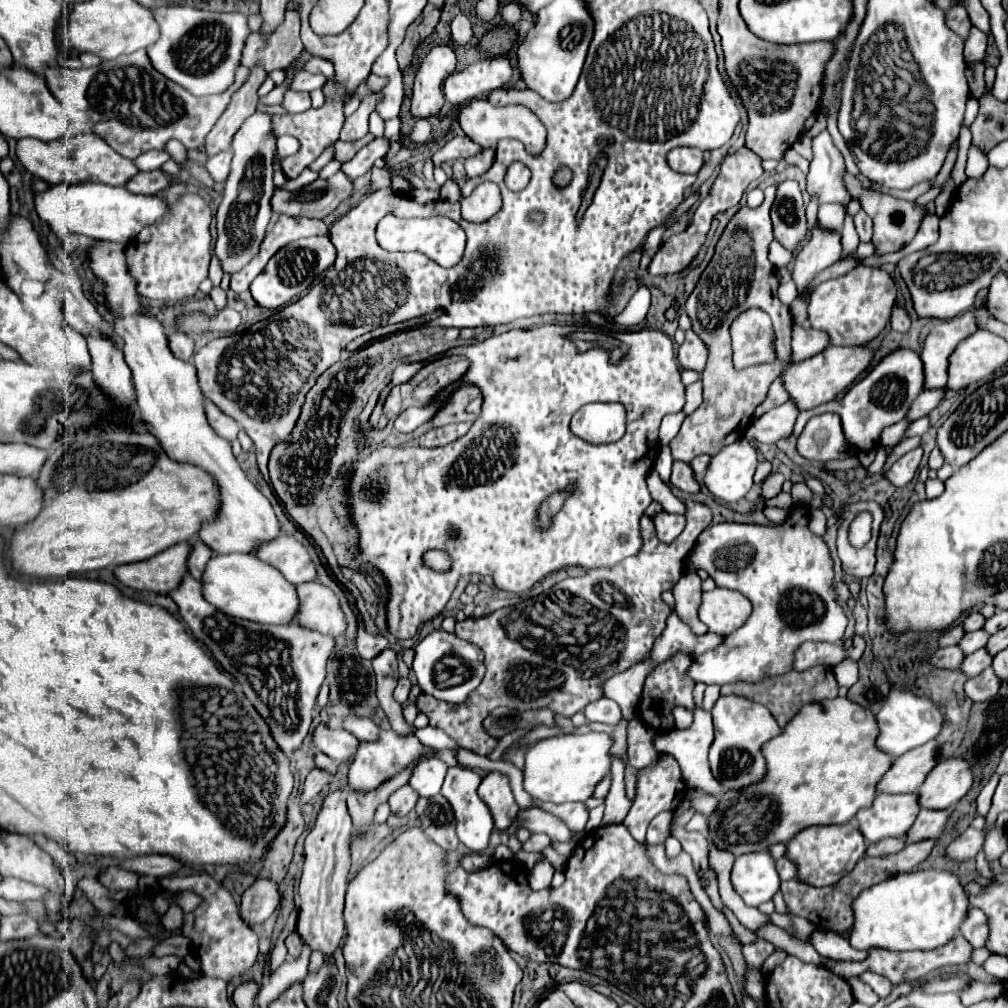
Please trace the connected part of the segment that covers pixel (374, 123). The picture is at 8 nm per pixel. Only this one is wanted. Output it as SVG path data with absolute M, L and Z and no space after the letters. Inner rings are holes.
M375 111L369 117L369 132L376 138L384 136L384 120Z

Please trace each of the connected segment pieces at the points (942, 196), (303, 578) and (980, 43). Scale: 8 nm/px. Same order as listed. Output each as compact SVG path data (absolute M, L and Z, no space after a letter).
M950 177L944 183L942 192L935 199L935 214L937 216L942 217L945 214L950 202L955 195L955 190L956 185Z
M280 534L278 538L258 546L258 550L254 550L254 554L262 562L280 570L282 576L286 576L286 580L290 584L316 580L316 570L308 558L308 552L294 536Z
M972 26L970 38L964 42L964 58L966 58L968 62L978 62L978 60L982 62L984 56L986 56L986 46L988 46L986 34L982 34L980 30L976 30L976 28Z

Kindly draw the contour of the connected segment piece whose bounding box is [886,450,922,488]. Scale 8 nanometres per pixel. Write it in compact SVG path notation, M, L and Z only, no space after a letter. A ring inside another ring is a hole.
M922 450L906 452L902 458L898 458L898 460L892 464L892 468L888 470L886 478L888 478L894 486L898 486L898 488L900 488L900 486L906 486L906 484L914 478L914 474L916 474L916 470L918 470L920 458L922 458Z

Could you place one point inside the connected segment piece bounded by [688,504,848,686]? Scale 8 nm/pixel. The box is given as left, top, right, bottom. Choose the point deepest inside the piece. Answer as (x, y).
(786, 571)

